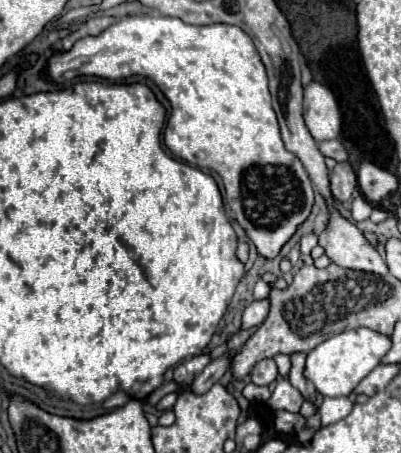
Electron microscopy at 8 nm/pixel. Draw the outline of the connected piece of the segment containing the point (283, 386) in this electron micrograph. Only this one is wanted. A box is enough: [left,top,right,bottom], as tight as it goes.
[268,382,302,412]

